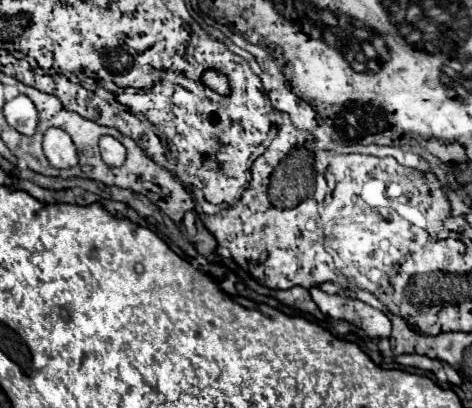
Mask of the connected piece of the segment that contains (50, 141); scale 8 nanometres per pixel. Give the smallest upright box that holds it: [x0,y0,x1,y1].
[42,128,78,168]

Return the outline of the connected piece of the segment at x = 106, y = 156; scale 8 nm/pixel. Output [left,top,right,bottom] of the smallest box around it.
[100,136,126,166]

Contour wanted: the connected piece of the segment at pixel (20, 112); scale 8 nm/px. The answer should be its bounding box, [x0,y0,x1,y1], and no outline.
[4,94,38,136]

